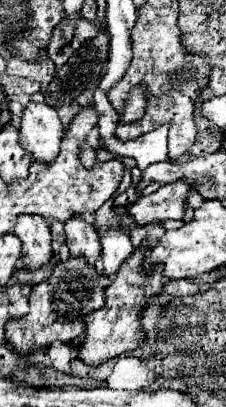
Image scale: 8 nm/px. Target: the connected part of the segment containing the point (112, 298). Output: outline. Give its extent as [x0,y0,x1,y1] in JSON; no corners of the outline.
[79,264,163,366]

